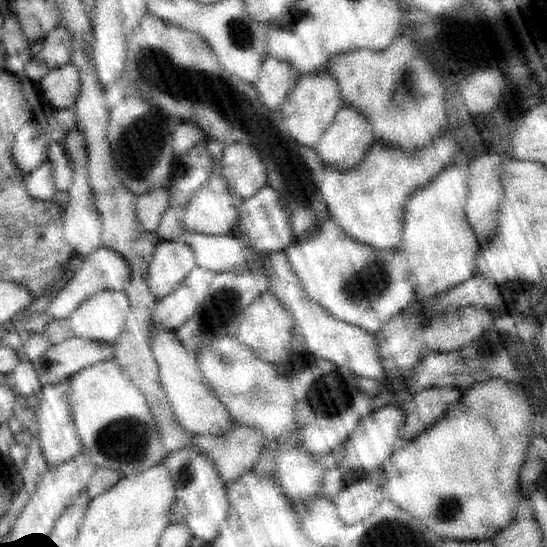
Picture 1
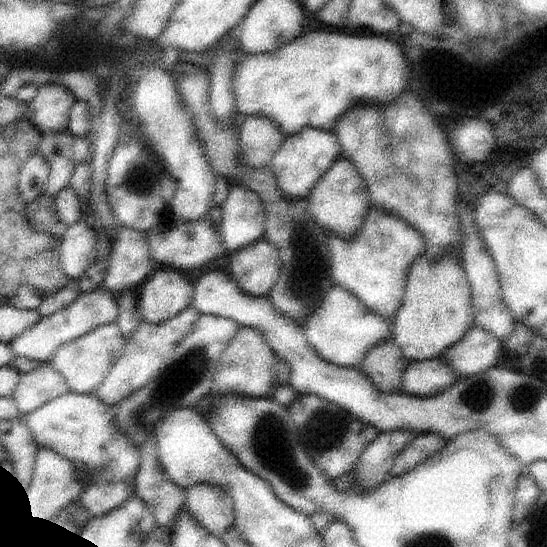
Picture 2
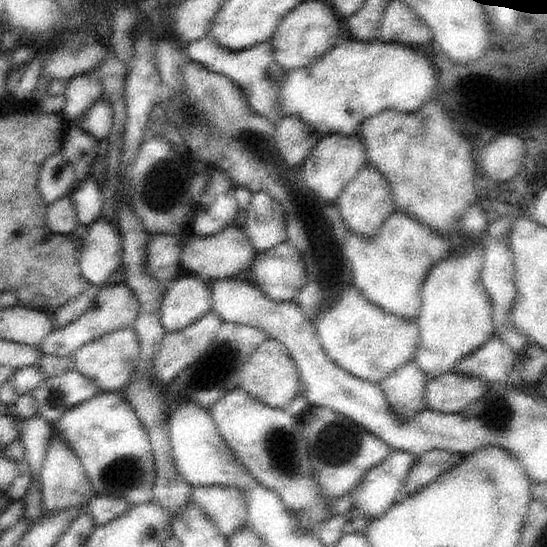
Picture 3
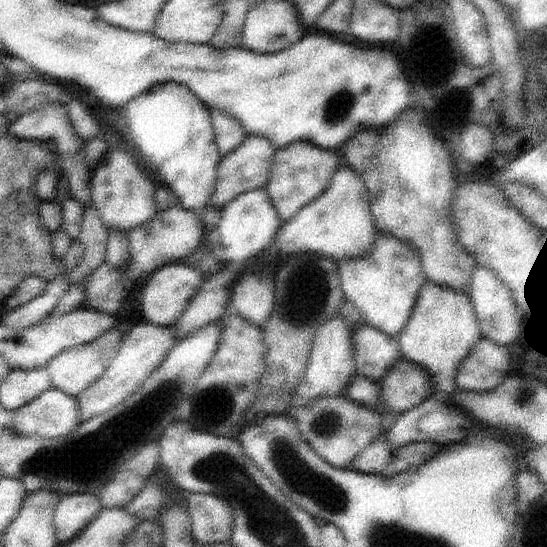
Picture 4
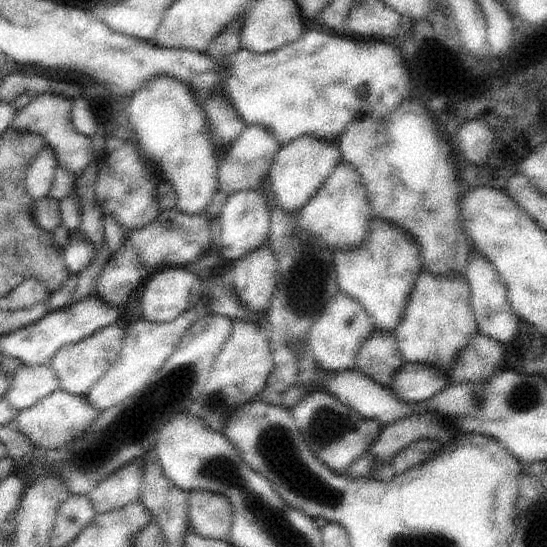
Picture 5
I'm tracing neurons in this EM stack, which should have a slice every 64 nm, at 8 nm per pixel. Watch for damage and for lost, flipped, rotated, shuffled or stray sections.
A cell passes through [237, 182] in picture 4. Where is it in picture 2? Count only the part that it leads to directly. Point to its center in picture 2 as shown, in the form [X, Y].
[262, 137]

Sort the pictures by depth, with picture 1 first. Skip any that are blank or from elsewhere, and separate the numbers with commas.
1, 3, 2, 5, 4

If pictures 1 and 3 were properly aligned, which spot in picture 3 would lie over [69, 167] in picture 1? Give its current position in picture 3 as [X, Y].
[90, 200]

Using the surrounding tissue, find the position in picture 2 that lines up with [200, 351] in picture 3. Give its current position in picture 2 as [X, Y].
[181, 344]

